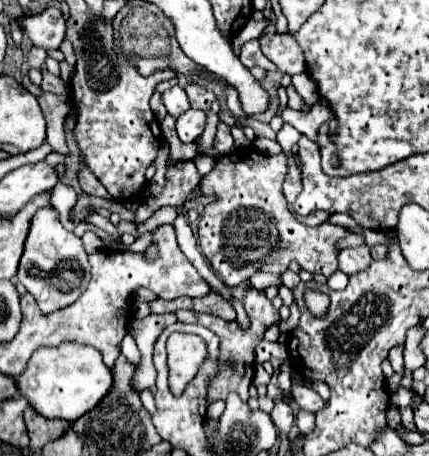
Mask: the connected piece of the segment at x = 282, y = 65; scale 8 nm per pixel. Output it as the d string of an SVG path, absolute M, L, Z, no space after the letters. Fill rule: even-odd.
M292 33L286 35L264 35L260 39L262 45L262 53L286 75L296 75L296 73L304 73L306 65L304 65L304 55L302 49L298 47L298 43L294 41Z

